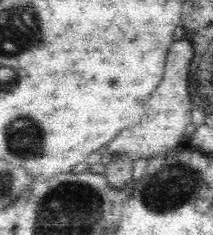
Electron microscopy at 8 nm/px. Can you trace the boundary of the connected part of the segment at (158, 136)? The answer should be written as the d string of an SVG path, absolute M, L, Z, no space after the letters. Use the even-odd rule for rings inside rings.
M176 40L168 52L168 62L164 70L164 80L160 82L160 88L152 94L152 98L146 104L146 114L140 120L138 126L132 126L128 130L122 130L110 144L108 148L102 149L102 160L108 162L114 157L128 157L131 161L139 158L151 159L152 157L165 155L175 149L180 148L180 140L184 132L191 129L192 102L188 94L188 68L190 60L194 56L190 40ZM190 124L190 128L188 128Z

